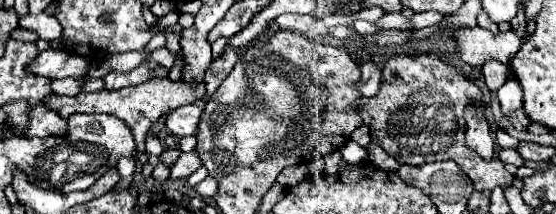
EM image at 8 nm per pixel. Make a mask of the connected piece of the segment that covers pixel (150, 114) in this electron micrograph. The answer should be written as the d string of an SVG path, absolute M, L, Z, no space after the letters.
M149 79L141 85L133 85L133 87L123 87L123 89L115 89L115 91L95 91L95 93L79 93L75 97L67 97L67 95L47 95L43 99L43 105L47 105L49 109L57 111L63 119L67 119L73 113L107 113L113 117L119 117L123 123L129 125L129 129L133 131L135 139L137 139L137 147L139 153L145 153L145 135L151 129L151 125L165 115L169 109L177 109L181 105L189 105L189 103L197 103L199 99L203 99L205 95L205 85L187 85L183 81L169 81L165 79Z

